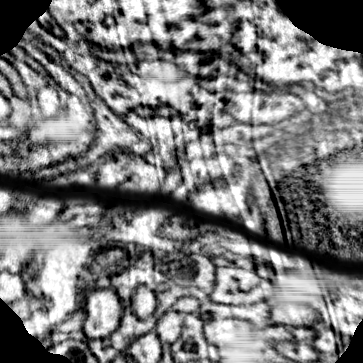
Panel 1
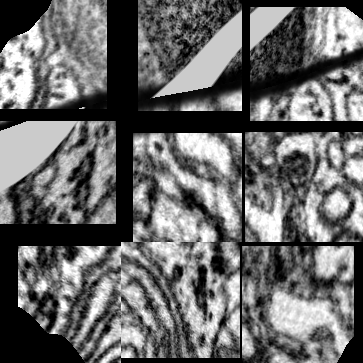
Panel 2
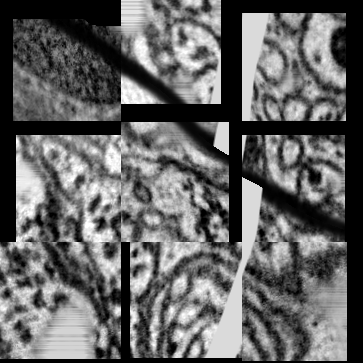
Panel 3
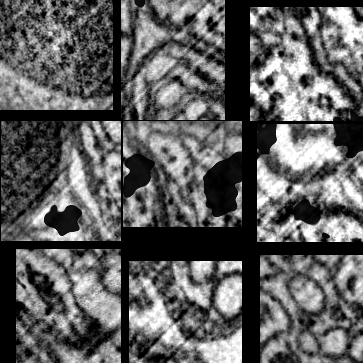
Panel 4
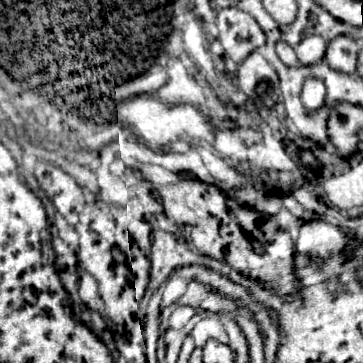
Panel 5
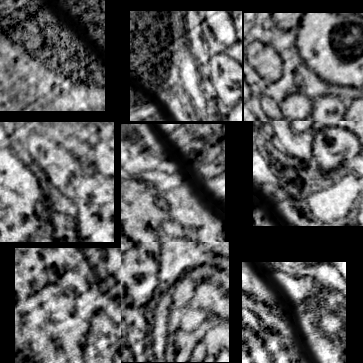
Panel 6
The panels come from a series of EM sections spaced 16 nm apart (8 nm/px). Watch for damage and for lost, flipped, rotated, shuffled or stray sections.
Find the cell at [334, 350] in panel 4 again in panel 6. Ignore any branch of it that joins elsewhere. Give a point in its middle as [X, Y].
[296, 107]

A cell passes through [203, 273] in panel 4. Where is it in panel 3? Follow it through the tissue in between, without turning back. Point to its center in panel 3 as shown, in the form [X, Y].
[290, 150]

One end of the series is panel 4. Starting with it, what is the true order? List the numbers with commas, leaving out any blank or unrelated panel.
4, 1, 2, 5, 6, 3

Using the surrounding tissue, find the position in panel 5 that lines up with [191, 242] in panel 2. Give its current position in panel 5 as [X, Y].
[226, 220]

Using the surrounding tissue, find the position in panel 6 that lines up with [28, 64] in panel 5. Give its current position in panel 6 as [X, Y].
[31, 28]

